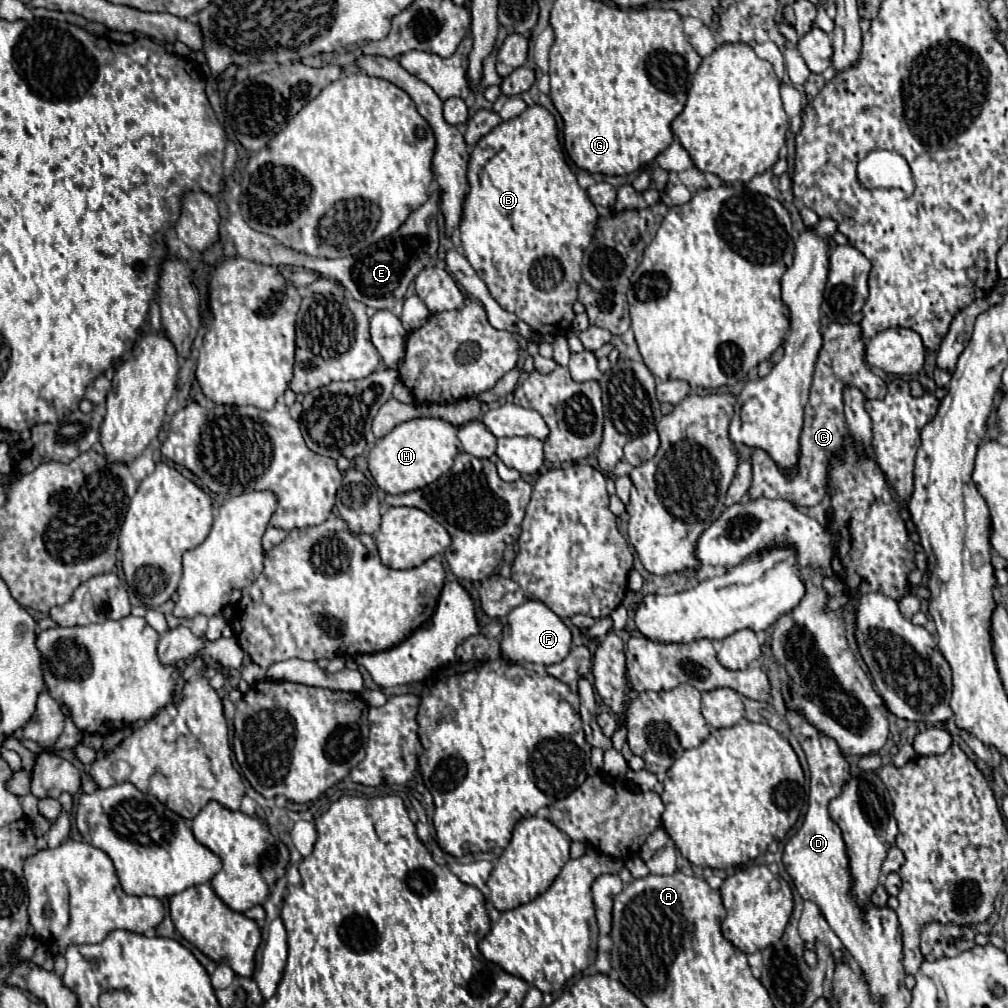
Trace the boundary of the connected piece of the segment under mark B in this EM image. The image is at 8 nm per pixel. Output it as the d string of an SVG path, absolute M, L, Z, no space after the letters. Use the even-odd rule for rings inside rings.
M532 105L524 113L520 113L518 117L514 117L510 121L502 121L498 127L494 127L488 135L484 135L476 143L476 147L474 147L468 163L470 163L468 165L470 167L468 169L468 187L470 187L470 191L468 191L466 199L464 199L462 221L460 221L460 227L458 227L460 229L460 241L462 241L464 257L474 267L474 271L478 273L478 277L486 283L490 295L496 299L496 303L502 309L518 315L536 333L548 333L548 335L554 335L554 337L556 335L566 335L570 331L570 325L572 325L572 319L574 319L572 305L578 299L578 283L582 281L581 264L584 251L591 243L594 231L596 231L596 225L598 225L598 211L590 203L586 191L576 183L576 175L572 173L572 169L568 167L568 163L564 159L564 153L562 153L562 147L560 147L560 141L558 141L558 129L556 129L554 115L548 109L540 107L540 105Z

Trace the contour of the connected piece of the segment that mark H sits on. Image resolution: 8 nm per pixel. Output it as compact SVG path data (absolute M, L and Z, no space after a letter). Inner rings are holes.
M412 419L394 427L368 455L368 469L378 487L390 495L422 489L450 471L458 455L456 427L442 419Z

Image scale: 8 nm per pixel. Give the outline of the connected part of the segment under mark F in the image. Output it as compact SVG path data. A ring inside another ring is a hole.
M526 601L524 605L510 611L508 621L502 629L500 653L502 659L506 659L512 665L520 661L536 663L536 665L554 665L568 655L570 645L572 645L570 629L560 621L560 617L540 601Z

